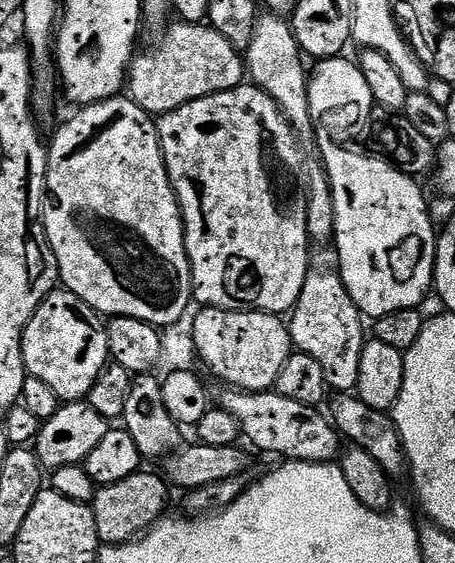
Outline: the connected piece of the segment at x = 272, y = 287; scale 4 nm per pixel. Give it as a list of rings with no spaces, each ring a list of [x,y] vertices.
[[[241,85],[229,91],[219,91],[213,95],[195,99],[178,109],[168,111],[166,114],[159,116],[156,123],[156,132],[160,135],[160,151],[164,154],[168,180],[172,182],[176,200],[180,203],[180,216],[184,218],[184,248],[188,254],[188,267],[192,270],[192,299],[195,302],[200,302],[200,305],[204,307],[220,307],[224,311],[238,311],[241,309],[264,311],[267,315],[280,317],[291,312],[292,308],[295,307],[304,284],[304,278],[310,270],[310,264],[308,264],[310,233],[294,233],[292,223],[288,221],[288,225],[286,225],[286,221],[274,209],[276,199],[272,199],[272,195],[270,195],[268,181],[266,181],[266,177],[262,173],[262,165],[260,165],[260,153],[258,153],[260,135],[262,135],[262,123],[264,123],[264,131],[270,129],[272,135],[278,135],[284,141],[288,141],[288,138],[292,136],[286,135],[286,133],[294,133],[280,108],[272,102],[272,98],[265,91],[260,90],[255,85]]]

